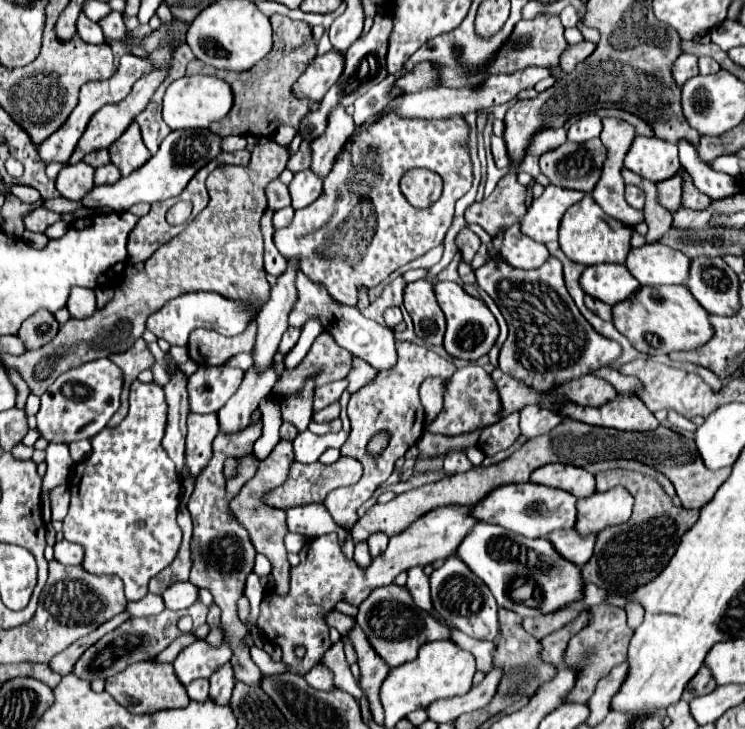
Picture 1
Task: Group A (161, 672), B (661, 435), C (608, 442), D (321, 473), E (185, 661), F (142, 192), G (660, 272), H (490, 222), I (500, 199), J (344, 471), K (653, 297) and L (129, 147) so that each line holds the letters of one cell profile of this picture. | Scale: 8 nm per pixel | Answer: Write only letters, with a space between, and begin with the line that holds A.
A
B C
D J
E
F
G
H I
K
L

